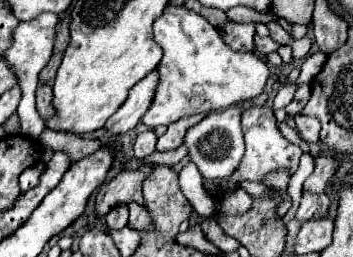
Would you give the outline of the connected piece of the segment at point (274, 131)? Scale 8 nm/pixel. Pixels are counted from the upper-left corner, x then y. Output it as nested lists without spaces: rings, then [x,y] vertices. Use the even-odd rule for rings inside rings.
[[[254,106],[254,108],[248,108],[244,110],[242,114],[242,132],[244,132],[244,140],[246,140],[246,154],[238,166],[238,170],[234,172],[232,178],[228,180],[212,180],[212,182],[206,182],[206,190],[214,196],[218,196],[220,192],[226,192],[230,188],[238,188],[238,180],[250,180],[250,182],[260,182],[260,178],[268,172],[274,172],[274,170],[280,170],[280,168],[286,168],[290,170],[292,174],[296,172],[298,168],[298,160],[302,156],[302,150],[300,146],[288,142],[278,126],[276,126],[276,118],[272,114],[272,110],[268,110],[266,106]]]

